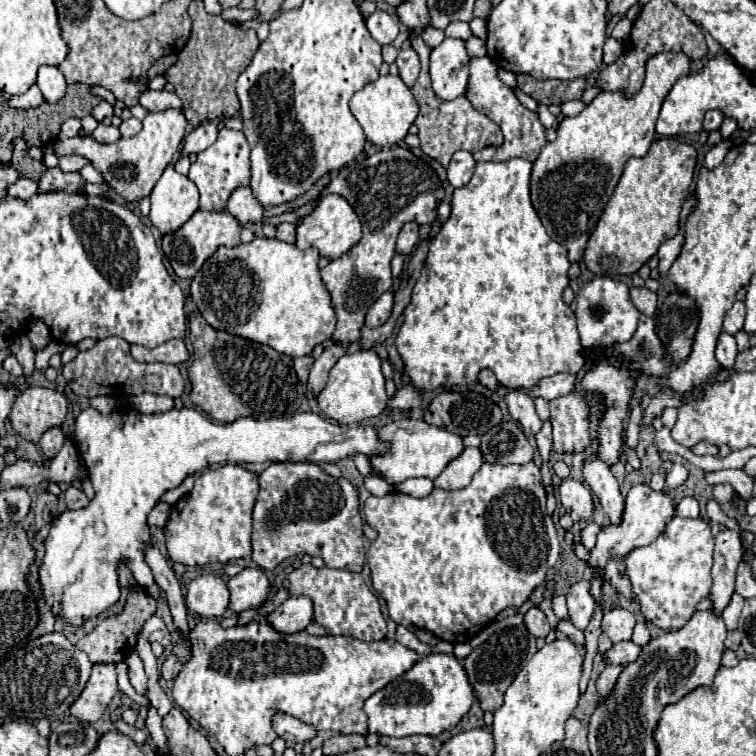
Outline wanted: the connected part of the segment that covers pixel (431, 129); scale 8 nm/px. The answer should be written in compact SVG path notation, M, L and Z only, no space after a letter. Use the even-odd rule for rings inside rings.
M417 37L417 39L413 39L413 49L419 53L419 59L421 59L421 73L415 81L415 85L411 87L411 93L419 103L419 115L415 119L415 125L419 127L417 135L421 139L423 153L429 155L431 159L439 161L443 167L447 167L451 155L459 149L473 153L473 151L479 151L479 149L489 147L489 145L501 145L503 133L501 133L499 125L493 123L487 115L475 111L465 95L461 95L461 99L453 99L453 101L441 101L435 97L435 93L431 89L431 79L429 79L431 47L427 47L421 37Z

